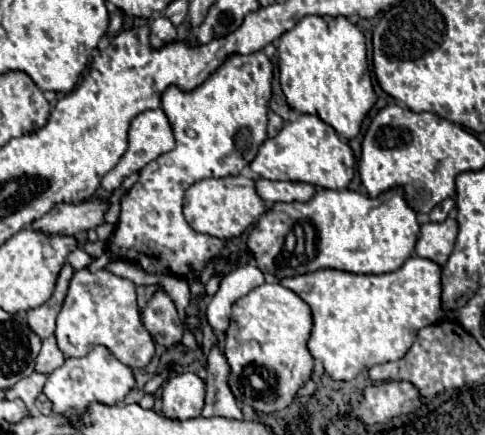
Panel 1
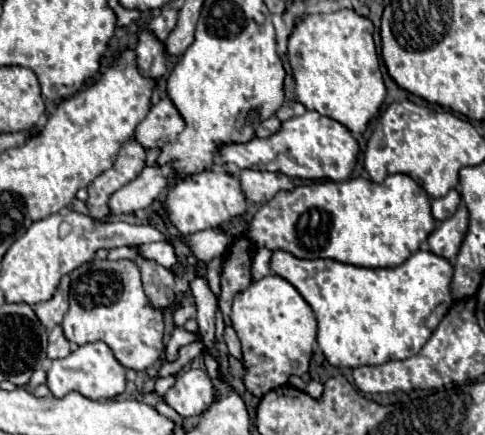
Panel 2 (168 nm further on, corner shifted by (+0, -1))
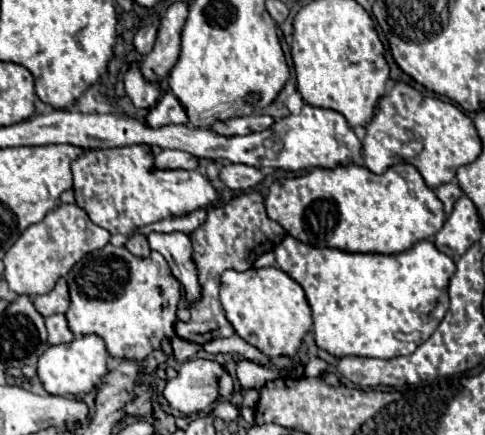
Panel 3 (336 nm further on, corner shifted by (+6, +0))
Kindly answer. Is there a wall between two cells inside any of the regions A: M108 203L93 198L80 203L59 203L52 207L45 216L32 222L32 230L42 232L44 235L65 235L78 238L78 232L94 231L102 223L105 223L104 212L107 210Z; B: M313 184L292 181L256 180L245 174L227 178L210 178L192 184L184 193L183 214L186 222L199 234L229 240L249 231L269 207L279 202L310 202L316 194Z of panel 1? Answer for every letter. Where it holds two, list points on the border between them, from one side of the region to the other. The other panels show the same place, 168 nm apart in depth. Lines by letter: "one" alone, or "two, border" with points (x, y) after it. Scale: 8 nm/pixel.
A: one
B: two, border (255, 180), (254, 185), (258, 195), (269, 206)

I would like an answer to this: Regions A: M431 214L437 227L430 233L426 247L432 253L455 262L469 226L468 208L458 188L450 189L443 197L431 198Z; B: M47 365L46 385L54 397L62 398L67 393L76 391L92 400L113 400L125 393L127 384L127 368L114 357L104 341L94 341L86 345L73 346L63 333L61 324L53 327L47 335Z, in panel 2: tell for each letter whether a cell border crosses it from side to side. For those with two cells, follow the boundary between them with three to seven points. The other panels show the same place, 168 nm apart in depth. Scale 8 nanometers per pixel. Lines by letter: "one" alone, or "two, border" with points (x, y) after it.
A: two, border (462, 201), (451, 215), (437, 222)
B: two, border (74, 347), (65, 356), (53, 358), (49, 361)

